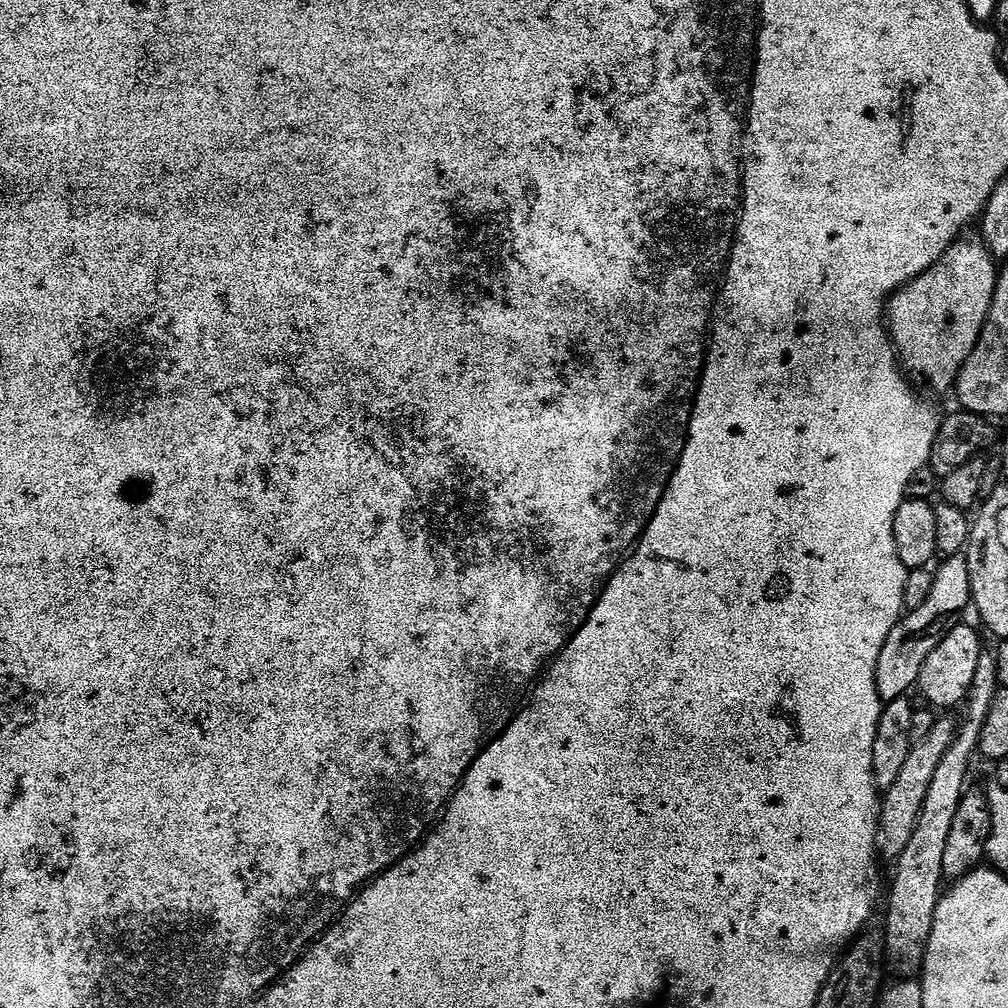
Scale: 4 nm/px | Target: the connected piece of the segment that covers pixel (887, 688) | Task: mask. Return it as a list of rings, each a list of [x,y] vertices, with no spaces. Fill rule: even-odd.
[[[963,555],[950,556],[943,561],[940,569],[935,569],[934,586],[930,590],[930,598],[922,602],[922,606],[911,609],[901,615],[899,622],[890,630],[886,642],[880,651],[876,667],[876,689],[881,701],[891,702],[901,699],[904,692],[913,691],[914,685],[920,679],[920,671],[930,658],[934,646],[944,636],[945,632],[957,623],[960,611],[972,604],[972,587],[968,562]]]

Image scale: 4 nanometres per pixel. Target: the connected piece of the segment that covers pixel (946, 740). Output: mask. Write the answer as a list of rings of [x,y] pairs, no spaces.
[[[941,715],[926,738],[913,743],[907,749],[908,757],[901,762],[888,793],[883,793],[880,805],[880,831],[876,834],[876,851],[881,857],[899,858],[914,834],[916,823],[922,814],[922,806],[926,802],[926,794],[930,790],[930,782],[934,782],[934,774],[938,771],[938,762],[942,762],[942,758],[952,749],[958,735],[957,721],[952,721],[948,716],[951,715]]]

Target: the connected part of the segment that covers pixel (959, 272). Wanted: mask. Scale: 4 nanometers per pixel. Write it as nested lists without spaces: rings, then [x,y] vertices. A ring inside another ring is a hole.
[[[957,238],[932,267],[909,280],[903,288],[897,288],[886,304],[886,328],[903,367],[909,373],[912,371],[914,375],[921,376],[930,387],[937,388],[940,392],[947,388],[949,391],[955,385],[962,366],[970,358],[982,334],[996,293],[998,264],[991,250],[983,239],[964,239]]]

